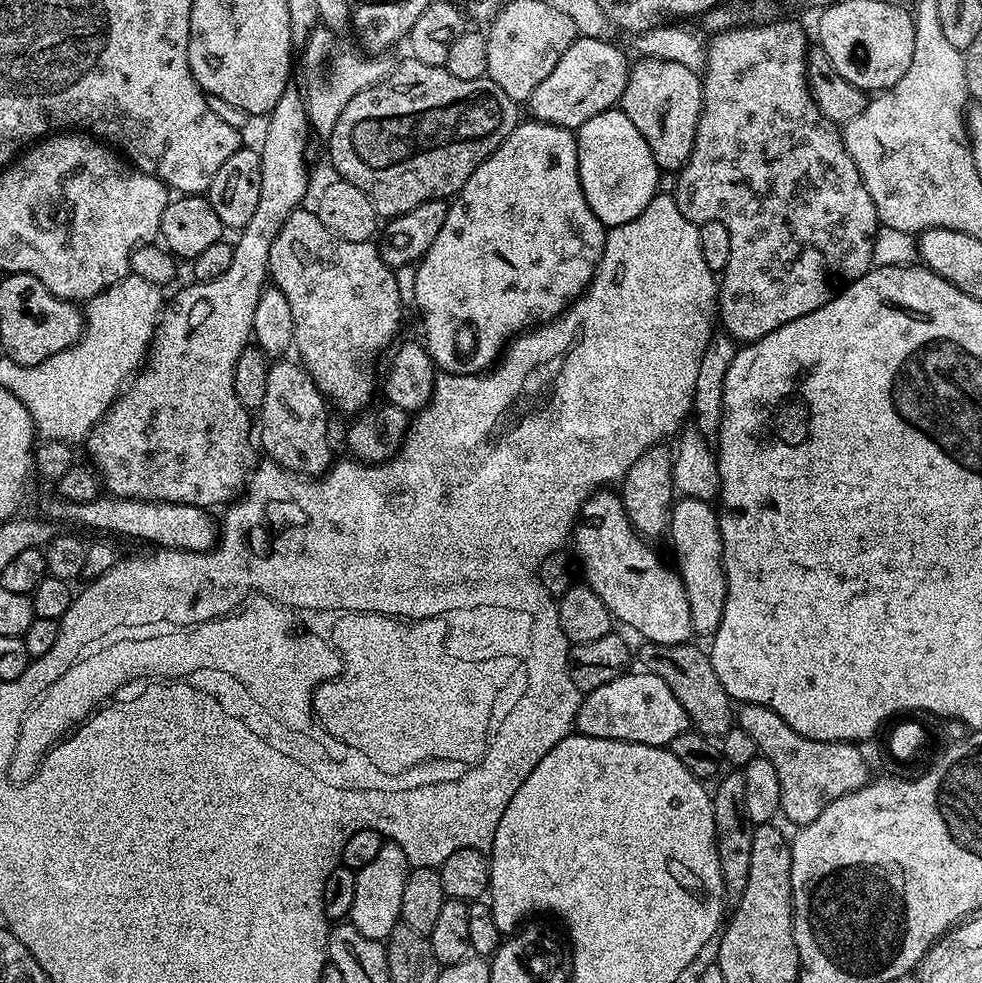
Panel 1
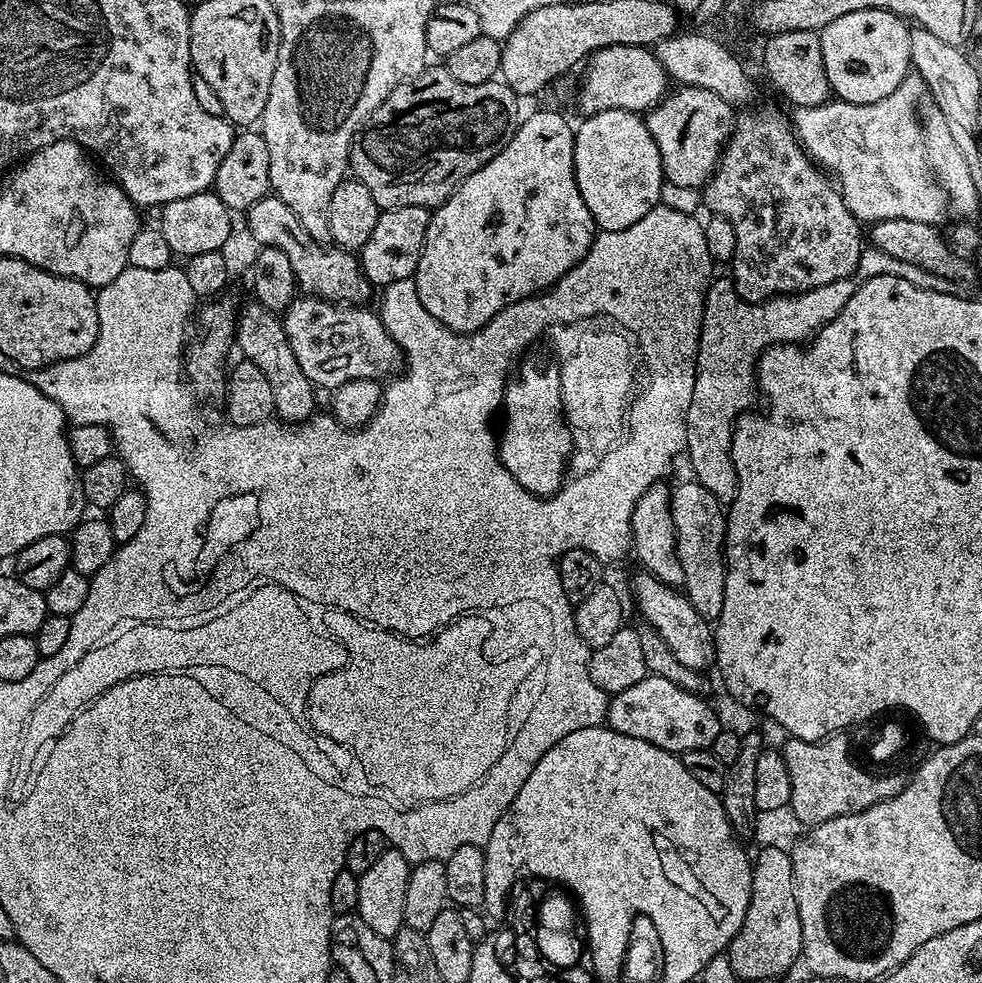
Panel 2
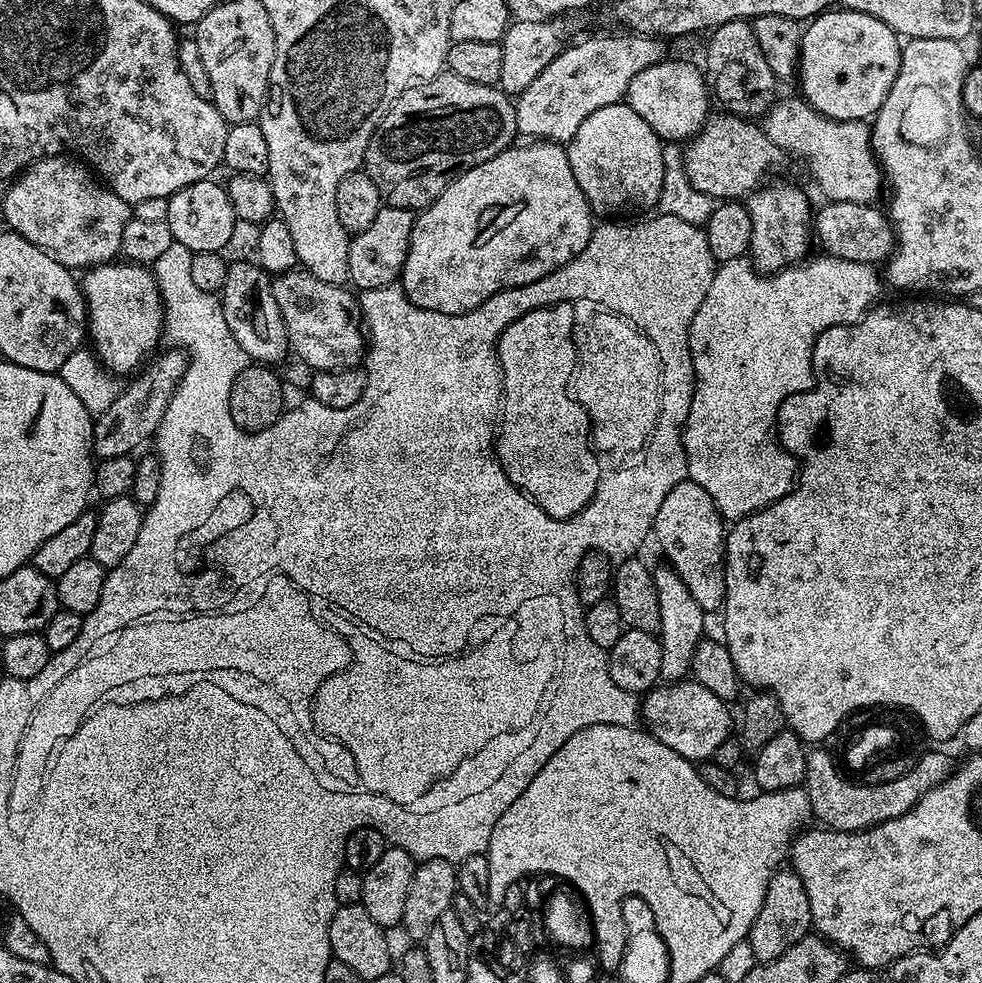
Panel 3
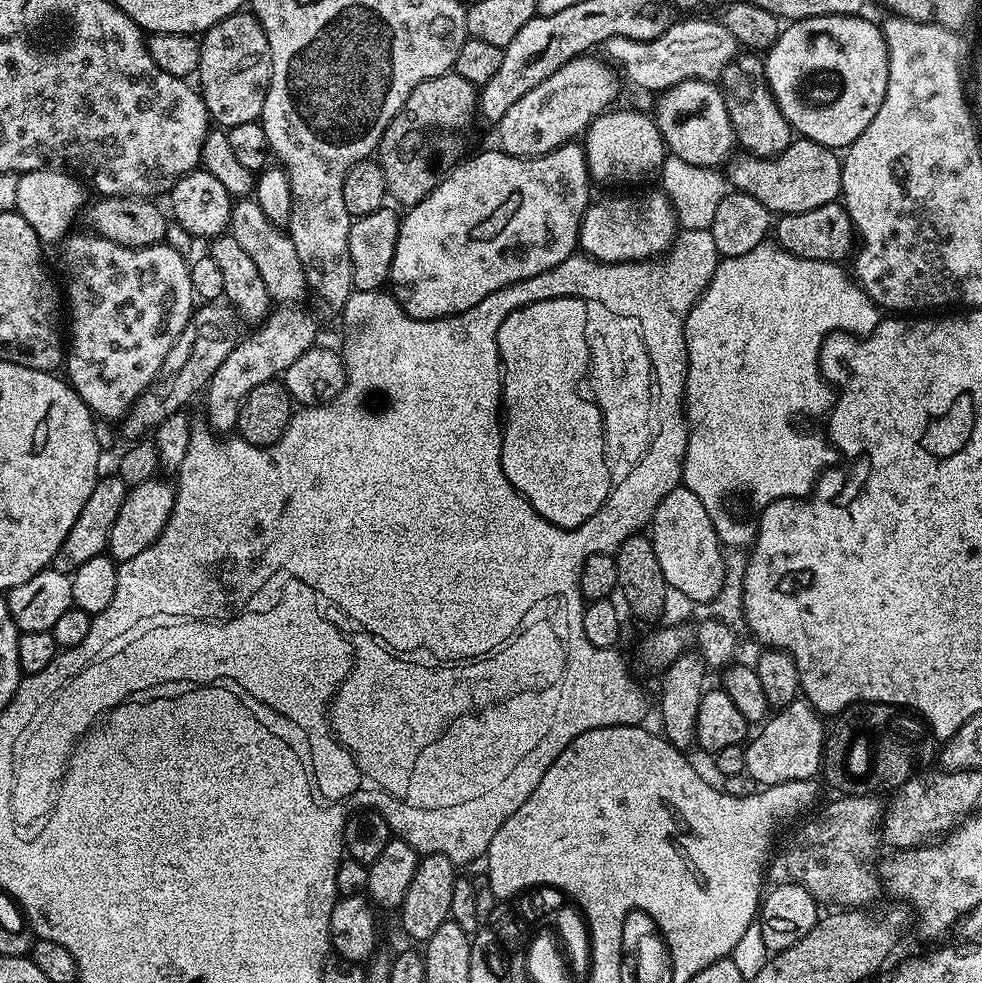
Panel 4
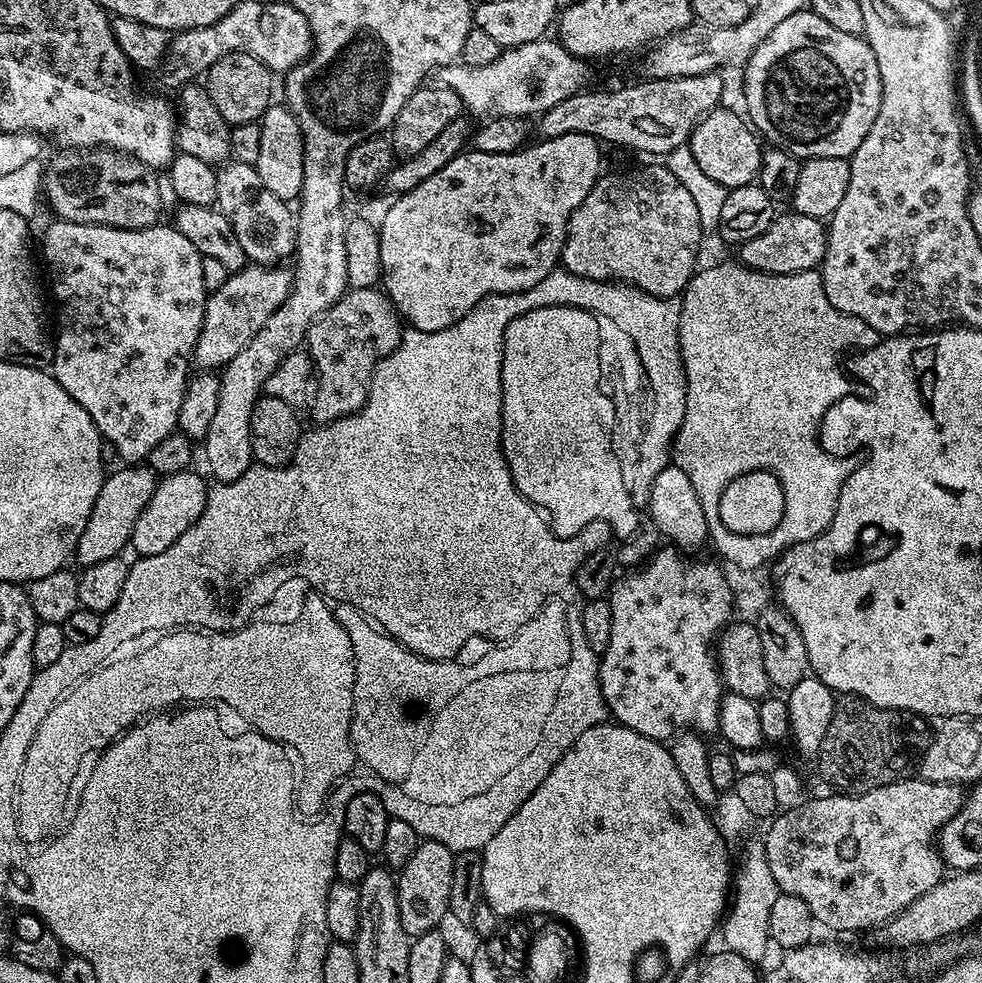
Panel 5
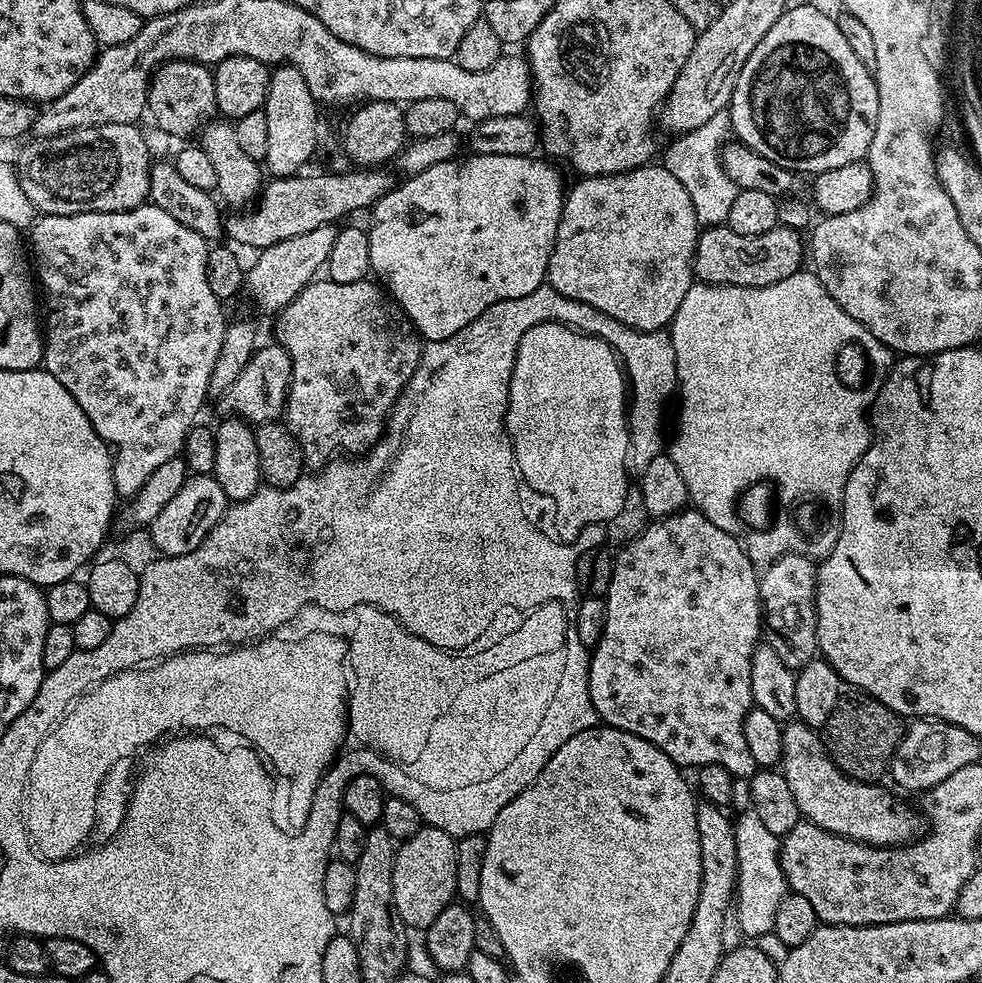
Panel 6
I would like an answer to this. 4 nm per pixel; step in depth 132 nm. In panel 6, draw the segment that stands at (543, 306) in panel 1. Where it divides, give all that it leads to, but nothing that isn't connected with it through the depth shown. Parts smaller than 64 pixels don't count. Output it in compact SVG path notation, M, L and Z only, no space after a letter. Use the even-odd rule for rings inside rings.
M490 154L489 156L469 155L469 160L457 158L438 162L426 170L422 170L416 176L409 176L403 182L397 183L395 188L388 191L371 209L372 228L367 229L368 241L370 242L370 262L375 279L386 289L389 296L400 305L400 309L407 314L416 331L425 341L445 340L458 330L470 326L478 314L482 314L490 306L494 306L500 300L510 298L522 298L540 285L545 283L548 274L548 259L552 253L552 247L558 234L558 222L562 214L566 184L560 181L560 172L555 168L555 163L547 159L536 160L535 155L530 156L503 156L502 154Z

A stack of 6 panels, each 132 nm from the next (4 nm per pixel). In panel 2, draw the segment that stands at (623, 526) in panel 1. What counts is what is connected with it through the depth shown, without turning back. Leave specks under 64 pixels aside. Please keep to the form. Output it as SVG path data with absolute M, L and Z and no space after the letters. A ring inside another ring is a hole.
M645 571L639 573L636 580L636 608L641 612L643 623L650 627L665 640L666 646L682 662L683 666L703 673L712 668L716 662L716 634L713 625L690 606L688 597L683 591L671 588L669 584L658 582Z

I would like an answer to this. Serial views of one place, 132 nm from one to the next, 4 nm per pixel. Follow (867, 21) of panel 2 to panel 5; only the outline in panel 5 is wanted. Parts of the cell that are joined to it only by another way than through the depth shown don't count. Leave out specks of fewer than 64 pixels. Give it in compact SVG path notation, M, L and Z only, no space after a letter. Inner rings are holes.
M805 10L790 14L771 32L766 42L754 50L754 54L743 65L744 104L748 107L747 119L753 129L769 145L784 148L801 161L822 158L851 158L862 146L862 138L870 134L874 118L882 106L882 78L878 74L878 58L870 50L863 35L846 34L830 26L818 14Z

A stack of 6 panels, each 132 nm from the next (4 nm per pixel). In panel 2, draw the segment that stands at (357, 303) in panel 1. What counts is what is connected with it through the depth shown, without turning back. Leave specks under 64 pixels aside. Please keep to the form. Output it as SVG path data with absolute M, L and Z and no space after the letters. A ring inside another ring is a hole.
M269 194L254 202L254 206L246 213L246 219L248 219L248 232L257 240L257 245L277 248L282 250L282 254L286 254L286 258L290 258L290 266L294 270L301 293L333 302L364 302L367 301L364 299L374 292L373 285L364 277L364 269L360 267L359 259L351 251L310 238L310 234L306 234L306 230L300 224L300 219L294 214L294 210L290 210L290 206L286 206L286 202L282 202L276 195Z

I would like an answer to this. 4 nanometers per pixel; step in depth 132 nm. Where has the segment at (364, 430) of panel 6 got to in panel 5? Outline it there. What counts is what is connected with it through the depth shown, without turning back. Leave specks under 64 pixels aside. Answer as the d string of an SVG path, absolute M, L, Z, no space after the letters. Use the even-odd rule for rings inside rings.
M379 287L354 288L344 293L337 304L330 306L310 326L306 337L306 351L312 359L314 369L314 391L310 396L312 416L317 425L329 424L343 416L357 412L368 397L368 384L372 381L372 371L382 358L386 358L400 344L402 317L393 306L387 292Z

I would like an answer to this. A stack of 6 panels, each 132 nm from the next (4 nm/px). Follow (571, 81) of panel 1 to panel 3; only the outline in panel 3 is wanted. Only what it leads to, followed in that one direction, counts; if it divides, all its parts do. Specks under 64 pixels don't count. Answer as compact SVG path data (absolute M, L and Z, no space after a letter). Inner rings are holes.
M665 58L662 62L646 66L642 74L634 74L634 82L630 82L626 102L654 130L664 142L687 142L702 130L710 115L708 109L708 96L710 100L710 88L706 83L706 76L699 67L695 68L688 60L672 60Z

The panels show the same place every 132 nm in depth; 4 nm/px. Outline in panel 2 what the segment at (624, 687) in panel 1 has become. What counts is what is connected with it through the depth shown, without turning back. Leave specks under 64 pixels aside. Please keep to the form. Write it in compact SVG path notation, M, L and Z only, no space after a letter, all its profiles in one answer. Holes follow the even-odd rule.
M649 674L642 682L634 682L634 686L626 686L626 690L615 693L609 699L606 724L618 734L630 734L630 738L642 738L642 742L650 742L667 752L683 754L690 750L711 749L714 738L718 738L718 734L722 731L722 724L716 717L715 710L702 697L703 695L688 692L664 677Z

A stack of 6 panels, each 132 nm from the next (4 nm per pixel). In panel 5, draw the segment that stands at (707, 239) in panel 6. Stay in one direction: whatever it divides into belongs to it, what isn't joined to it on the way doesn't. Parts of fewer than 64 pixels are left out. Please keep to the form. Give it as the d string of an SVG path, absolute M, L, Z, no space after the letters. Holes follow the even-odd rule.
M788 210L786 214L777 215L775 220L758 234L758 238L750 238L745 244L739 245L739 263L759 272L770 274L794 274L819 269L824 262L828 245L828 230L824 220L806 214Z

